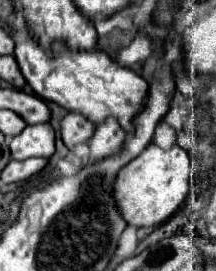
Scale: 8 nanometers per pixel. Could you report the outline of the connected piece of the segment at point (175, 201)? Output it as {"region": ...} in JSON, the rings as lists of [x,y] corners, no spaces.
{"region":[[[150,144],[142,154],[130,160],[126,168],[122,168],[118,180],[114,182],[114,200],[118,200],[118,210],[122,212],[126,224],[136,228],[150,228],[170,218],[186,200],[190,190],[190,174],[192,164],[184,148],[176,144],[170,150],[162,150],[156,144]]]}

